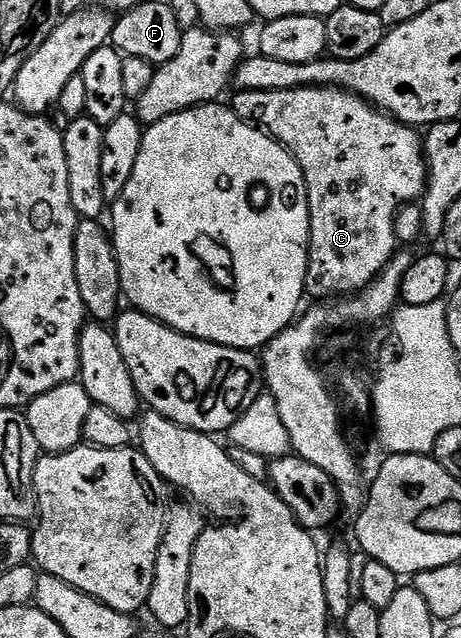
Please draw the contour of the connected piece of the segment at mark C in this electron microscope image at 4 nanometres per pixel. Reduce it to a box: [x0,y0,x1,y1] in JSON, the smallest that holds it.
[229,86,427,300]

